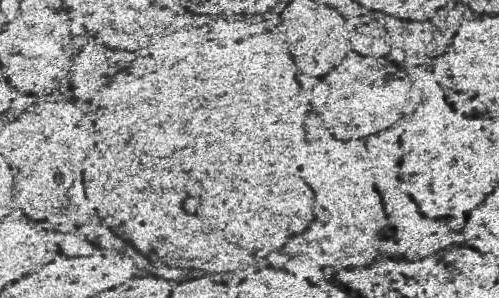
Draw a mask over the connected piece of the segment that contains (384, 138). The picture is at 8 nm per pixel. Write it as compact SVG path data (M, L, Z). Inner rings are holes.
M389 128L385 132L377 132L377 136L367 138L367 152L369 160L373 164L373 172L377 178L377 186L381 192L381 198L387 206L387 218L383 224L383 230L379 232L379 250L385 256L399 256L409 260L421 260L425 256L431 256L439 250L451 252L454 248L454 229L452 222L456 216L445 216L445 218L431 218L425 216L417 202L405 192L403 182L399 180L399 160L401 160L401 148L399 148L399 134Z

